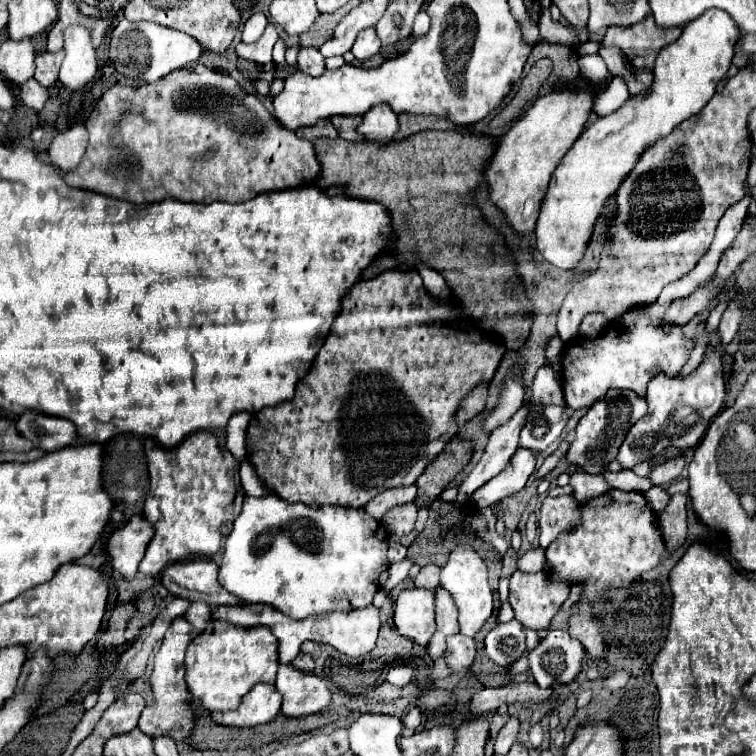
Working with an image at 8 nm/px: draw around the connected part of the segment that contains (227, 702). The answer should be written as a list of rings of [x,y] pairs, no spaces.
[[[211,620],[207,628],[195,640],[191,640],[185,652],[187,688],[207,712],[233,710],[241,704],[243,694],[247,694],[257,682],[275,684],[277,668],[277,640],[271,630],[263,626],[243,628]]]

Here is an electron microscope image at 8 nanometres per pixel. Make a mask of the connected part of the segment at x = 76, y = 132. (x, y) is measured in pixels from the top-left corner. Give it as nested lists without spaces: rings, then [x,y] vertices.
[[[77,122],[69,130],[59,132],[55,136],[53,144],[49,146],[49,158],[55,166],[59,166],[59,170],[69,172],[81,162],[87,150],[87,142],[89,142],[89,132],[83,122]]]

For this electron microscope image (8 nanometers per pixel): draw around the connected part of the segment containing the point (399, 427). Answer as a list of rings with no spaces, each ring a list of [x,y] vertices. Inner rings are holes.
[[[385,270],[377,274],[371,280],[357,282],[347,296],[341,300],[341,312],[339,316],[339,328],[329,332],[325,338],[319,354],[311,362],[309,372],[297,382],[295,388],[295,398],[287,400],[283,404],[277,404],[273,408],[263,410],[253,416],[249,428],[247,428],[247,460],[255,468],[259,480],[265,484],[265,488],[271,494],[277,494],[279,498],[287,502],[305,502],[309,506],[343,506],[343,508],[363,508],[373,496],[387,488],[397,488],[397,486],[411,486],[415,480],[421,476],[425,466],[447,446],[447,442],[457,434],[457,424],[453,420],[455,410],[459,408],[459,402],[467,396],[467,392],[479,384],[479,382],[489,382],[495,374],[495,368],[505,352],[505,344],[497,336],[481,336],[477,328],[445,328],[445,320],[421,320],[423,312],[429,312],[429,308],[435,308],[437,302],[427,294],[423,288],[421,276],[417,270]]]

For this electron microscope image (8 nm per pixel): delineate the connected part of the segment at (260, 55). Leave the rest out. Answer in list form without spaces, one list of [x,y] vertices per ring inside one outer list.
[[[269,24],[257,42],[253,42],[253,44],[239,42],[235,52],[239,58],[245,58],[245,60],[251,60],[257,64],[269,64],[271,62],[271,50],[273,50],[273,44],[277,42],[277,38],[279,38],[279,34],[277,34],[275,26]]]

